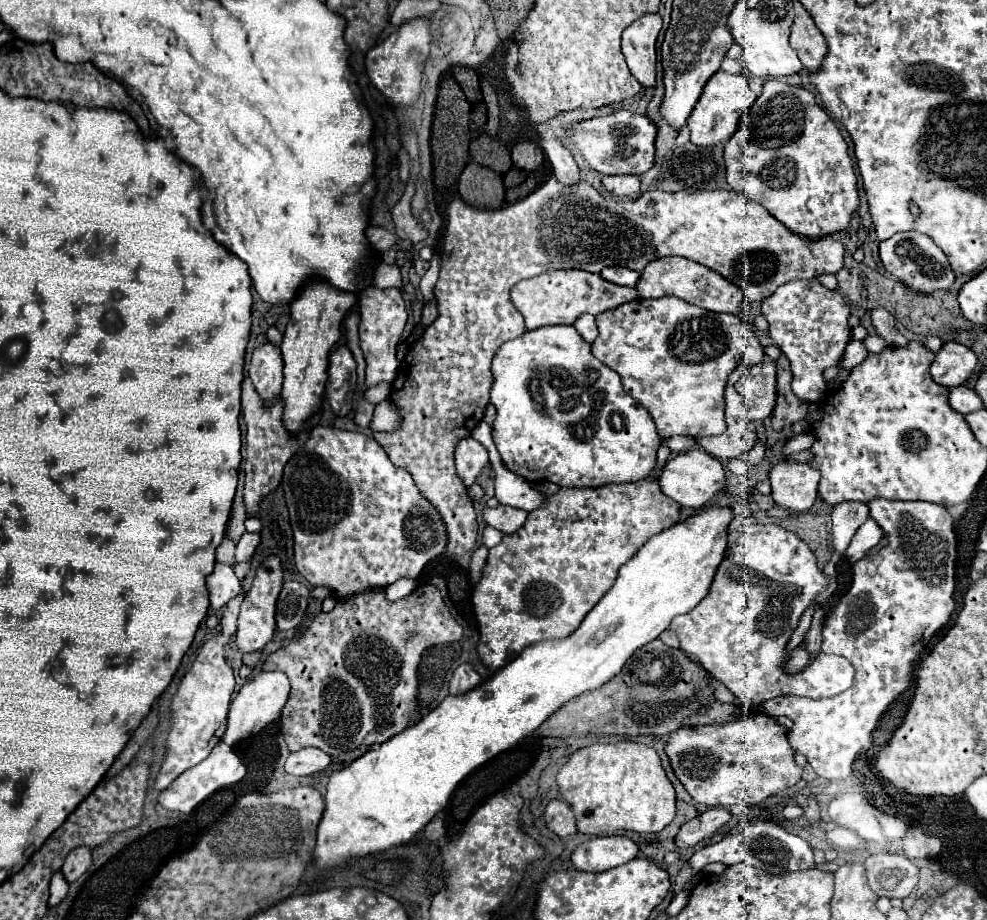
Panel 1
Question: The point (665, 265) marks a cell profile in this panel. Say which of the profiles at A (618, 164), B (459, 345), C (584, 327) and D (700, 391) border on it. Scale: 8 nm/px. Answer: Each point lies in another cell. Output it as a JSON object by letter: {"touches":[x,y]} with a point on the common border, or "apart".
{"A":"apart","B":{"touches":[704,266]},"C":"apart","D":{"touches":[688,302]}}

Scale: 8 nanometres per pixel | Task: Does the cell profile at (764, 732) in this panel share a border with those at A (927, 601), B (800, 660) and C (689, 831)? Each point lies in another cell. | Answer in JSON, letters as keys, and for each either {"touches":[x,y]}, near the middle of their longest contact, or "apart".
{"A":{"touches":[788,741]},"B":"apart","C":{"touches":[721,806]}}

